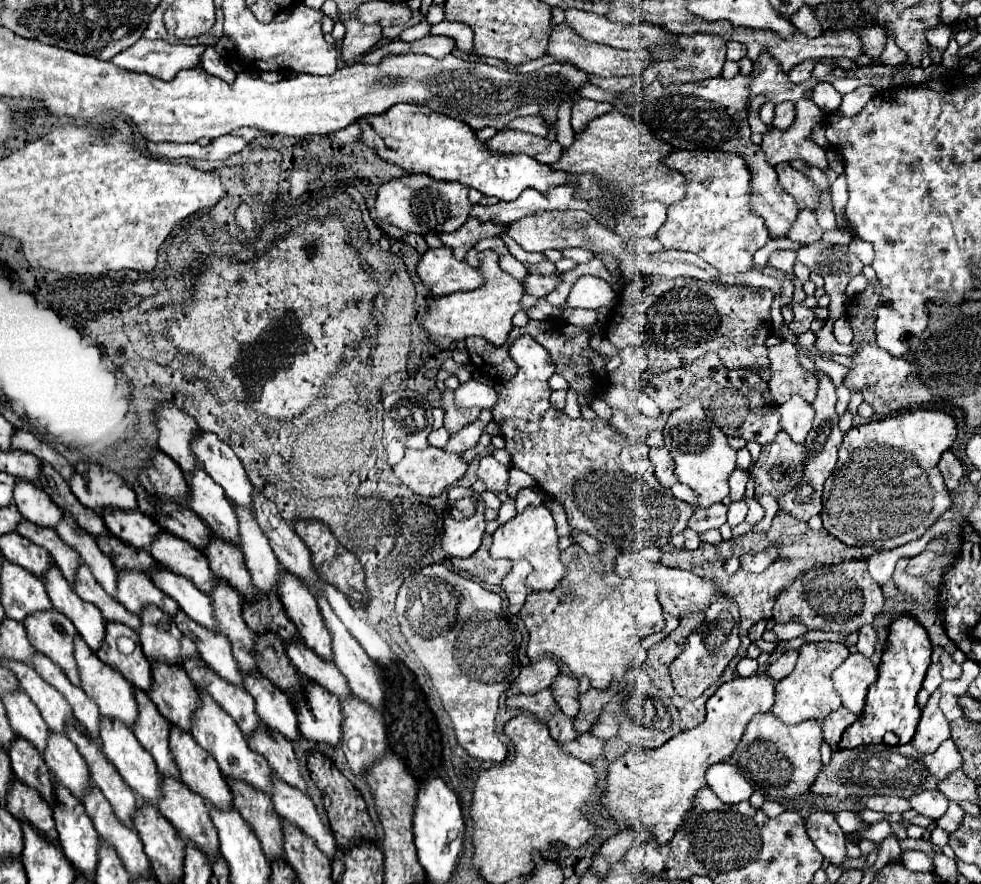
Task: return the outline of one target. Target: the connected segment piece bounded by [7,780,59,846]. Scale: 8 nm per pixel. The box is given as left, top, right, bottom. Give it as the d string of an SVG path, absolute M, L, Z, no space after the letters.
M13 780L11 784L11 796L7 800L7 810L19 820L31 824L47 842L59 844L57 840L57 830L53 822L53 812L39 800L39 792L33 788L27 788L25 784L19 784L19 780Z

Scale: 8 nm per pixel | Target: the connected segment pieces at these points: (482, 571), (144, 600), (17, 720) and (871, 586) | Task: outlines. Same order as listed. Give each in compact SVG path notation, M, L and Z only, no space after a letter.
M485 534L481 548L473 556L469 556L469 558L451 558L451 562L459 570L469 572L471 576L477 576L485 584L501 584L501 580L511 570L513 562L511 560L495 560L495 558L491 558L489 548L491 548L491 534Z
M119 572L117 600L133 614L141 614L145 606L157 606L171 618L175 618L175 614L179 612L175 600L159 592L159 588L155 588L151 578L139 576L139 572Z
M19 692L19 696L3 696L3 704L7 708L11 728L15 728L15 734L31 742L43 754L47 748L49 728L31 698L25 692Z
M851 560L805 572L801 580L795 580L777 596L773 620L777 624L797 620L807 624L811 630L853 632L863 624L871 624L873 618L883 612L883 602L879 584L867 572L867 562Z

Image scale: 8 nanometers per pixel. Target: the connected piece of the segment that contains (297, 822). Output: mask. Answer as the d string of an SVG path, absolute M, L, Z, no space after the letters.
M275 776L275 796L273 796L273 804L277 814L291 822L293 826L297 826L303 834L307 834L309 838L315 840L317 848L333 860L335 856L335 838L333 832L321 822L313 802L309 796L303 796L303 792L299 792L297 788L291 788L289 784L279 782L279 778Z

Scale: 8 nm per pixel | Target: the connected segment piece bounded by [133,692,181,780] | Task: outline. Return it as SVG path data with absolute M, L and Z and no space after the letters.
M135 692L135 700L139 704L139 720L133 728L133 734L137 736L141 746L153 756L161 776L181 780L181 772L169 750L171 724L167 724L167 720L161 716L149 696L143 696L143 692Z

